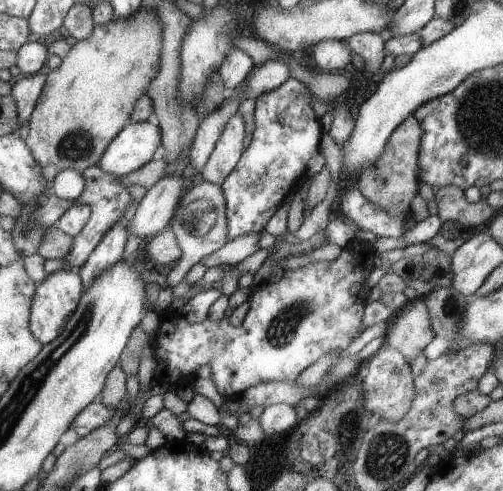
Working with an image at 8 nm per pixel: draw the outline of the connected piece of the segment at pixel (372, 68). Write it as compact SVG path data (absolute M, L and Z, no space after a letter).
M358 32L346 40L352 53L361 55L365 61L362 72L377 73L380 67L388 64L385 52L385 39L376 32Z

